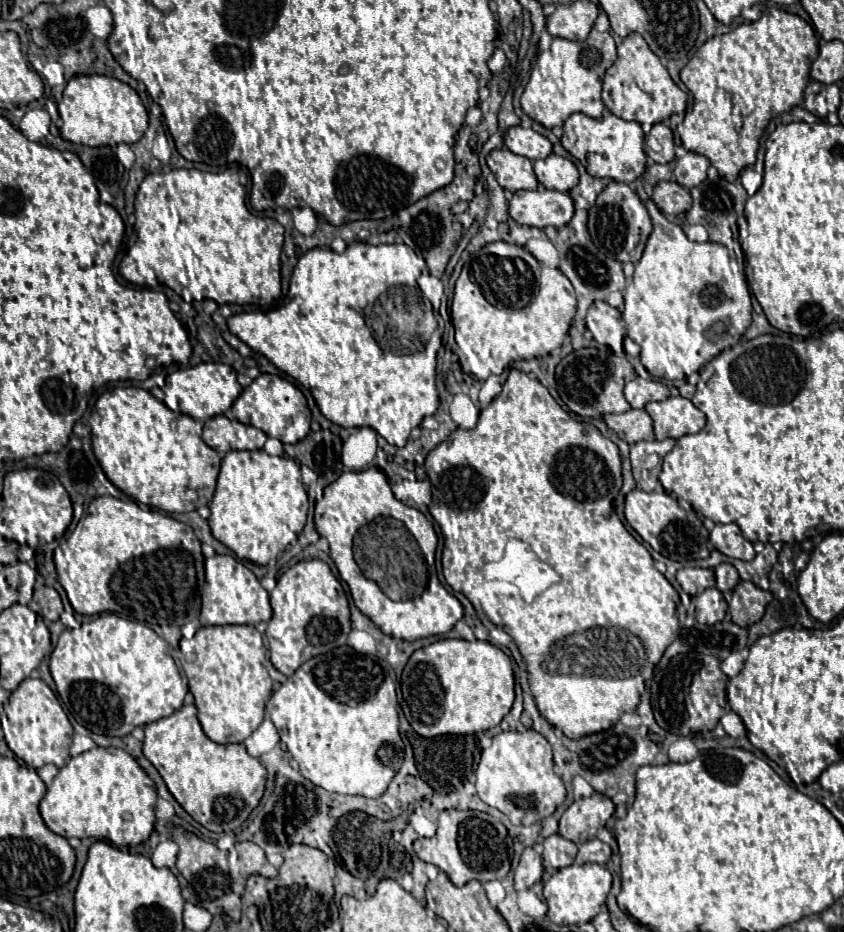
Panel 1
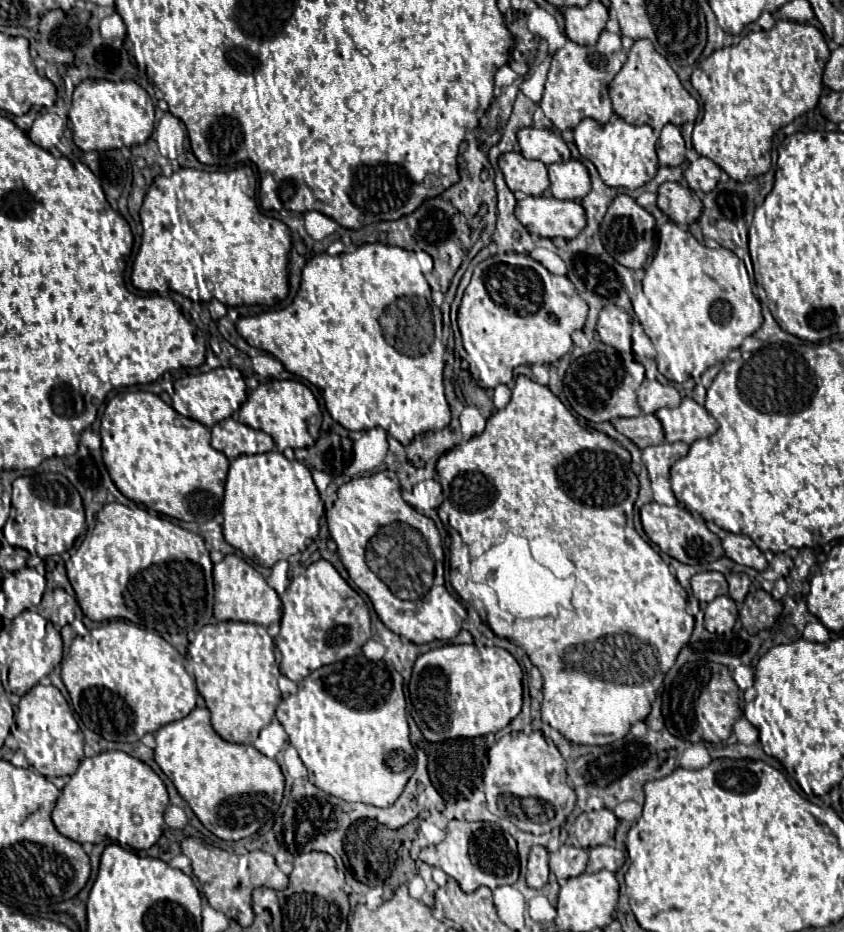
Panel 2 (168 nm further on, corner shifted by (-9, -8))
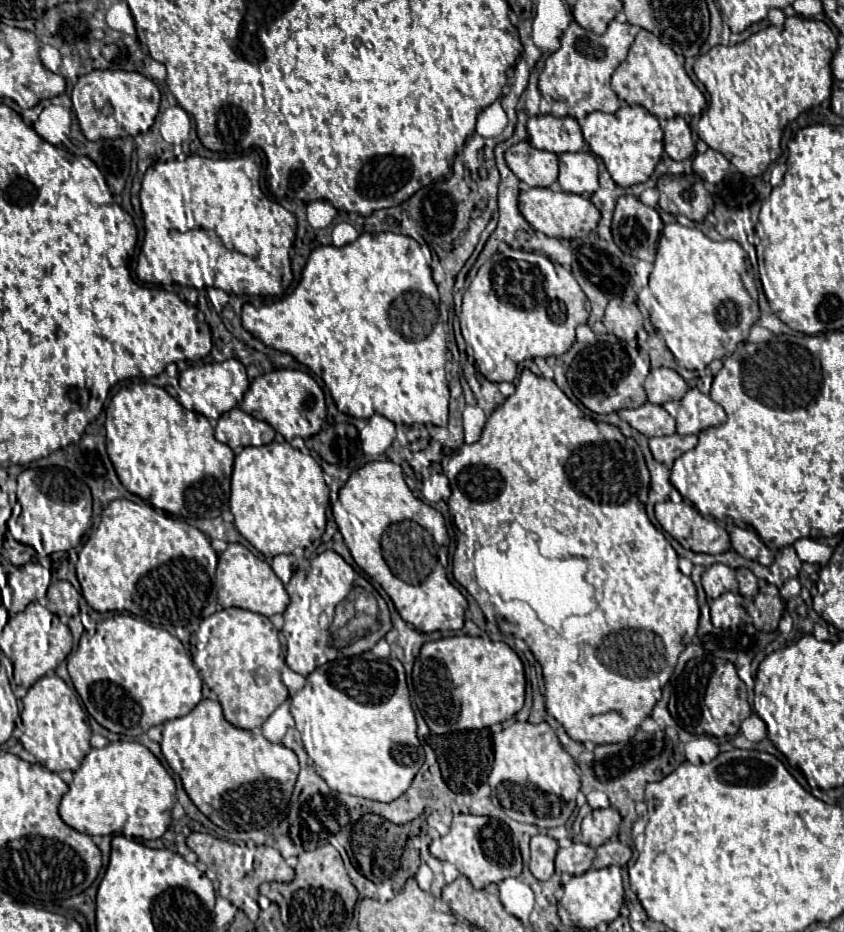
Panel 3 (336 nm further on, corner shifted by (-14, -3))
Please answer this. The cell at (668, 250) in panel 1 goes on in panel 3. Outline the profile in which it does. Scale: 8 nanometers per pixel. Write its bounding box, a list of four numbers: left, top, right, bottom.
[638,223,760,371]

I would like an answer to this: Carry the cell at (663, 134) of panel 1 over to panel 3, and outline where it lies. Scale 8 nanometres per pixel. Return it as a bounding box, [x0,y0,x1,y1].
[664,117,696,161]

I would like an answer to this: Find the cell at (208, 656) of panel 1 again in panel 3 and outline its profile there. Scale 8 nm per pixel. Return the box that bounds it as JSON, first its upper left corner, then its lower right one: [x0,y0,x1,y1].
[186,607,288,731]

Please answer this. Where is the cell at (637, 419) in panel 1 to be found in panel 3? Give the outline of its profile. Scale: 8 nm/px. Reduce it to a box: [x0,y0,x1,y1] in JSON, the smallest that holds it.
[618,403,676,437]

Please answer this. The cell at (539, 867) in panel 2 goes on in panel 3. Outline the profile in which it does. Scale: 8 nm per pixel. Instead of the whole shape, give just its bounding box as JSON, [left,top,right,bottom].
[530,835,558,881]

